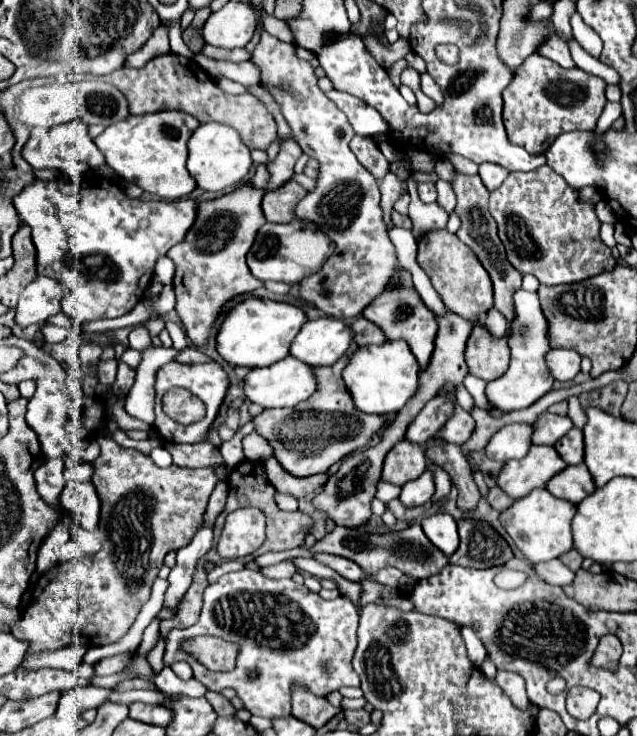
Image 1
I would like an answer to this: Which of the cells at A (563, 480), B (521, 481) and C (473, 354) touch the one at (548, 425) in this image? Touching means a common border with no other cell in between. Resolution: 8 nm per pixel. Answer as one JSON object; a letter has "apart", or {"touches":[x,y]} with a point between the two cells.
{"A":"apart","B":{"touches":[542,444]},"C":"apart"}

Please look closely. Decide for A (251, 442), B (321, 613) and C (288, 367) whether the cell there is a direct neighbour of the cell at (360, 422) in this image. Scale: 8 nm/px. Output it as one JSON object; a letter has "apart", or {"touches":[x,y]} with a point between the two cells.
{"A":{"touches":[266,440]},"B":"apart","C":{"touches":[302,401]}}

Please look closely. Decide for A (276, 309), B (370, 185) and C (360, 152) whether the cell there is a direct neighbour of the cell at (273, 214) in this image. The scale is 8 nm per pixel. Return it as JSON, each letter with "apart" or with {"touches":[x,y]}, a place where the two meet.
{"A":"apart","B":{"touches":[297,204]},"C":"apart"}

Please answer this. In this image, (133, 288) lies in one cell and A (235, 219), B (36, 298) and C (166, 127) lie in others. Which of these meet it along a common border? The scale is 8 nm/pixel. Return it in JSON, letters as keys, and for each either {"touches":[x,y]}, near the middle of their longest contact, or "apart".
{"A":{"touches":[187,232]},"B":{"touches":[58,282]},"C":{"touches":[171,200]}}

